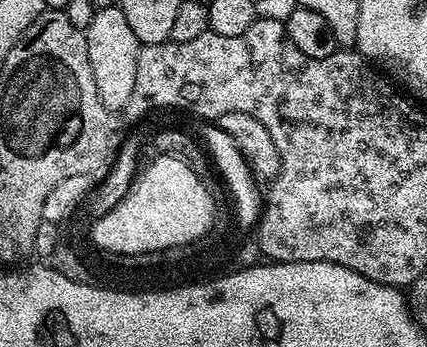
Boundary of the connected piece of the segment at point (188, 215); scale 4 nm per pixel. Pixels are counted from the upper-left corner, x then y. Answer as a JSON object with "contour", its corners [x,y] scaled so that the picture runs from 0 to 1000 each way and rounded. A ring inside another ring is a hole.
{"contour":[[[361,447],[349,476],[328,487],[326,504],[309,527],[309,542],[286,576],[239,625],[215,637],[218,692],[239,715],[239,729],[267,726],[274,735],[302,735],[330,715],[377,715],[377,703],[415,703],[424,692],[443,692],[443,680],[461,680],[461,669],[480,669],[480,646],[489,646],[489,620],[501,614],[494,597],[494,562],[487,536],[440,461],[419,450]]]}

